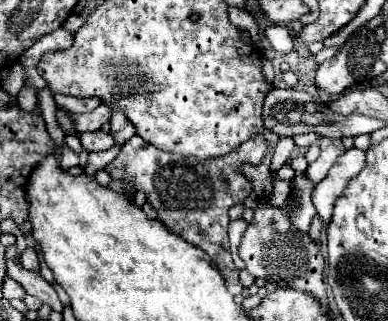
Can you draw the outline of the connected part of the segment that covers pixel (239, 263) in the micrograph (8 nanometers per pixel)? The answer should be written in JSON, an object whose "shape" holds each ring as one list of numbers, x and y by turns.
{"shape":[[236,219,230,223,230,229,228,229,228,237,230,237,230,253,232,253,232,261,238,269,244,269,244,261,238,257,238,245,240,245,240,239,246,231,248,223,242,221,242,219]]}

